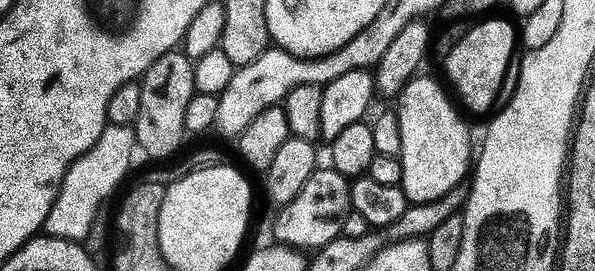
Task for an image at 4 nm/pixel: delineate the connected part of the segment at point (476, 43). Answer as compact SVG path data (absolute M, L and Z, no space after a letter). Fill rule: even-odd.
M498 17L483 18L474 25L479 27L472 28L446 55L445 82L452 88L457 102L474 115L489 116L499 106L498 98L502 95L506 74L514 63L514 50L520 47L519 28L506 19L494 18Z

